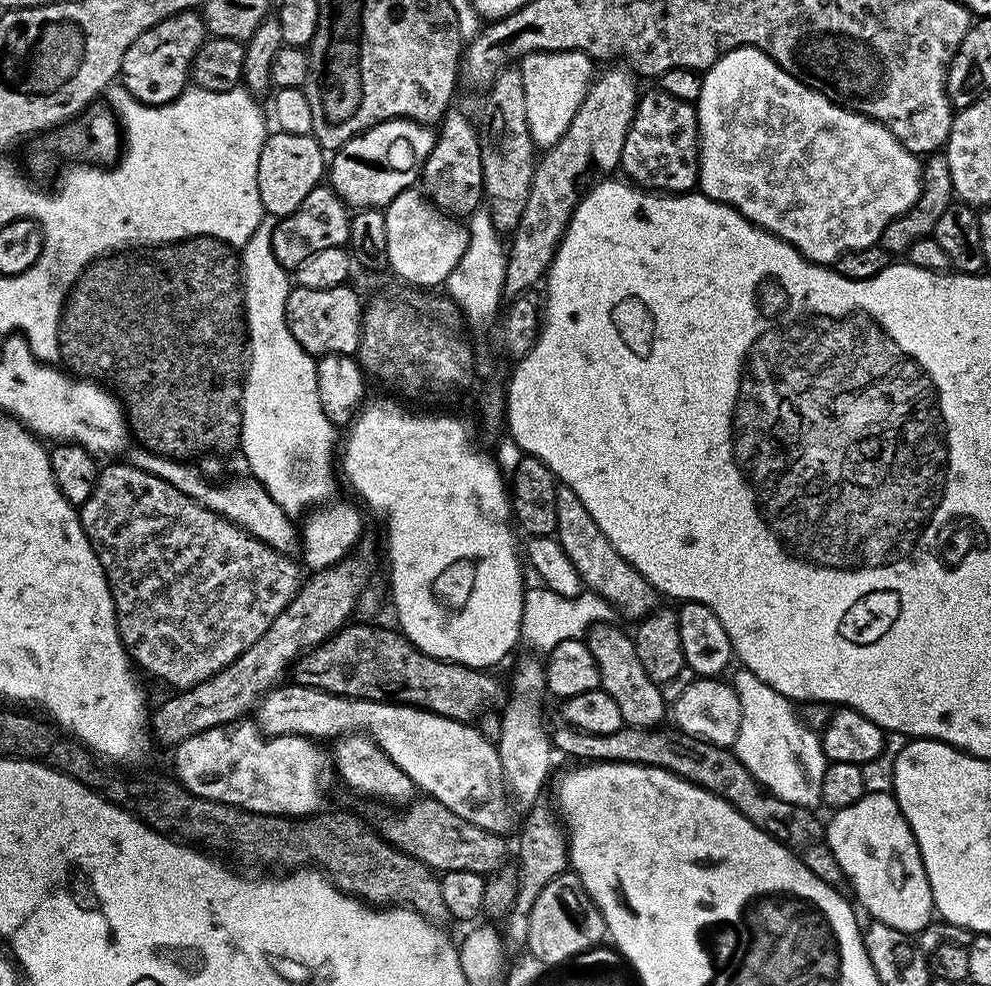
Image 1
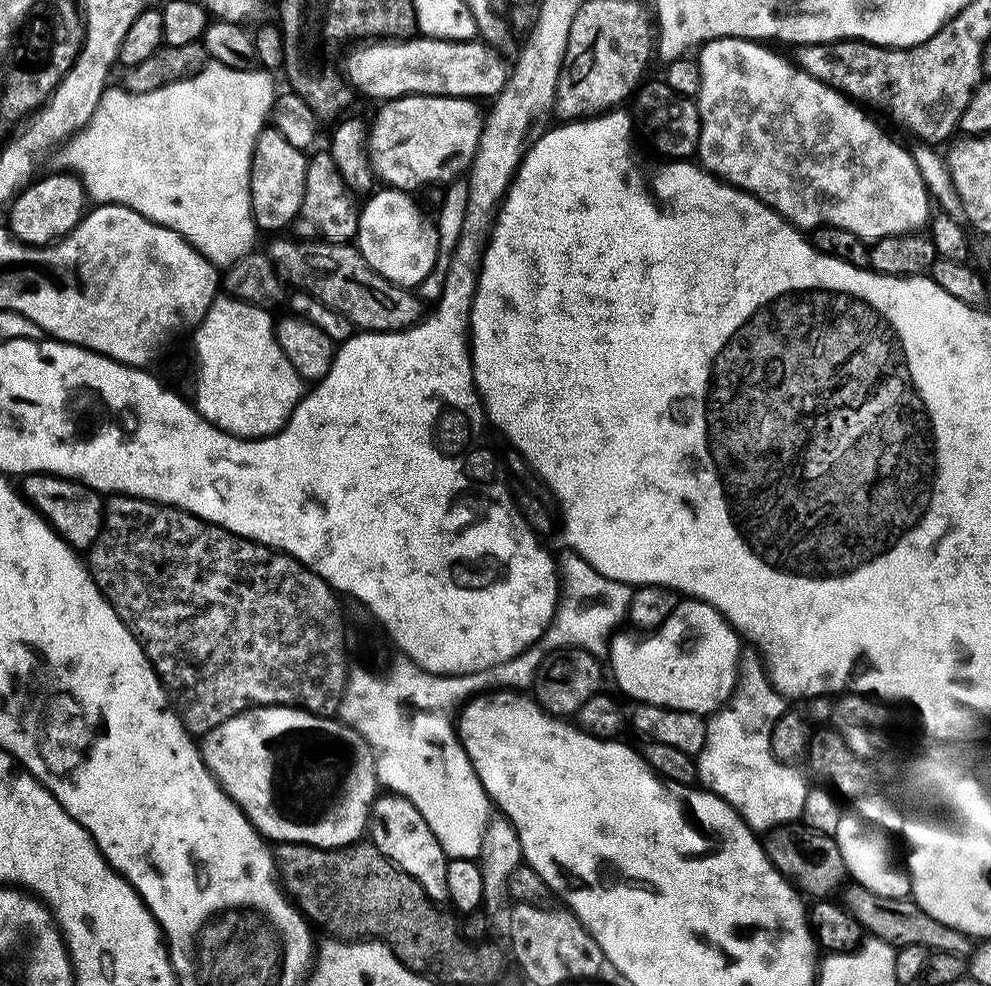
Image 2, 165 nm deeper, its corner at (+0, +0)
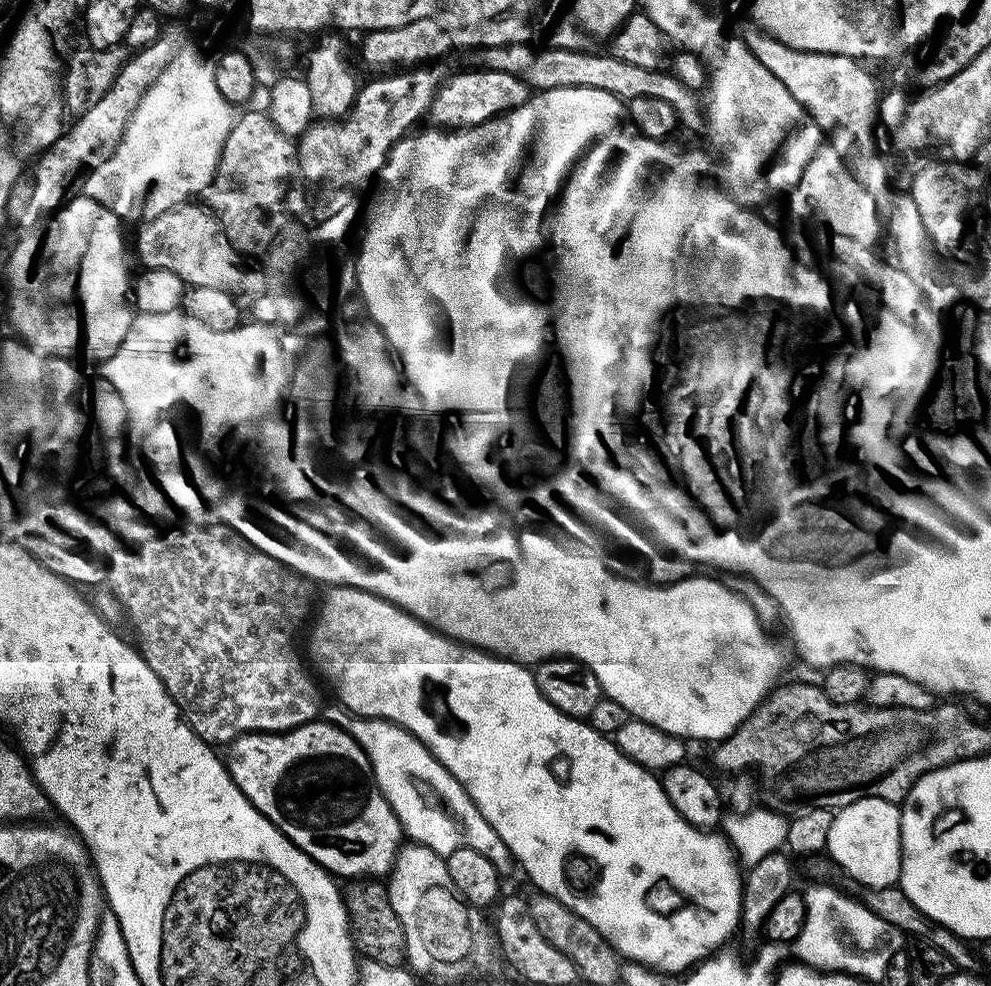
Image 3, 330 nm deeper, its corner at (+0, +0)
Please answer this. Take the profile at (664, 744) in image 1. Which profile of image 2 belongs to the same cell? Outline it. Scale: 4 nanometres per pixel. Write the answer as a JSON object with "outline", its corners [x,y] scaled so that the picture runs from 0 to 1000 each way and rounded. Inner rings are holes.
{"outline":[[[802,834],[775,842],[769,855],[780,878],[812,910],[840,911],[852,900],[854,881],[843,848],[835,848]]]}

